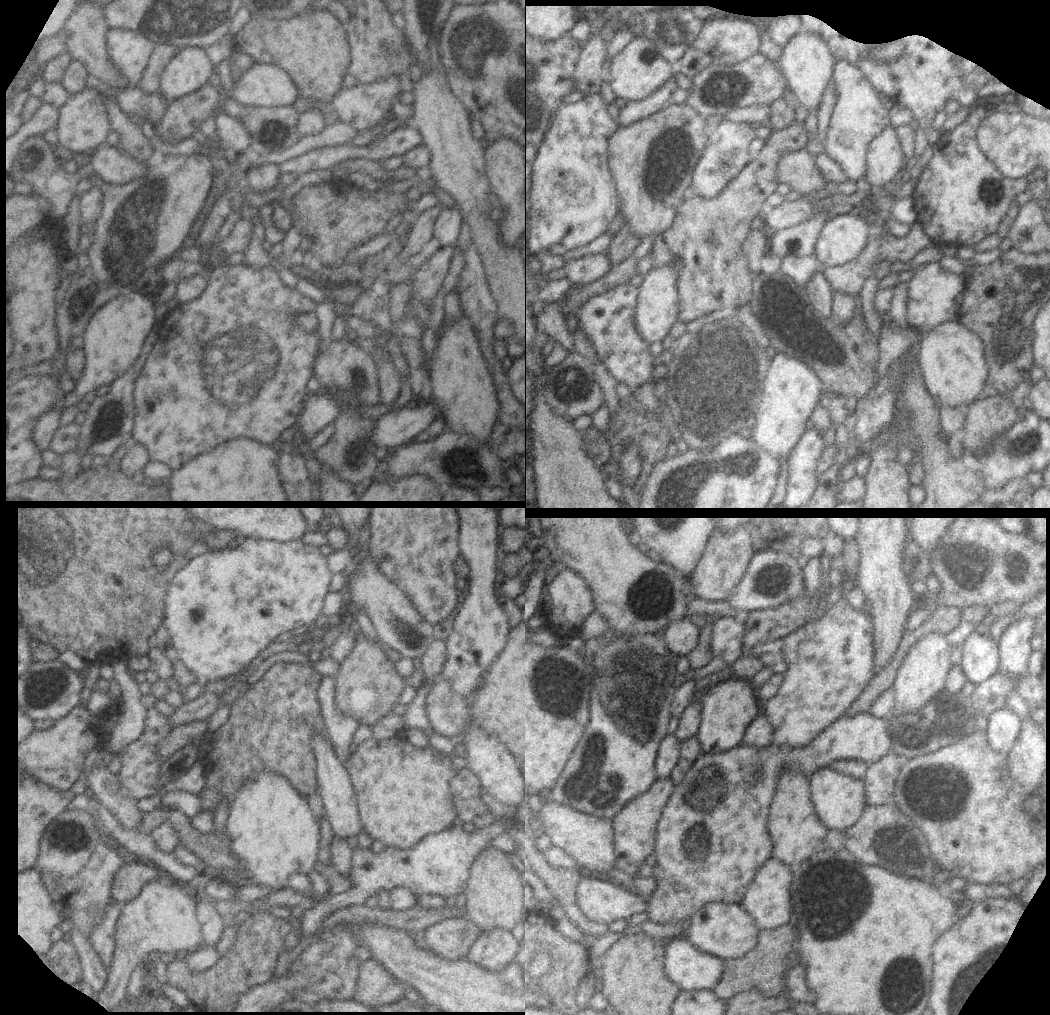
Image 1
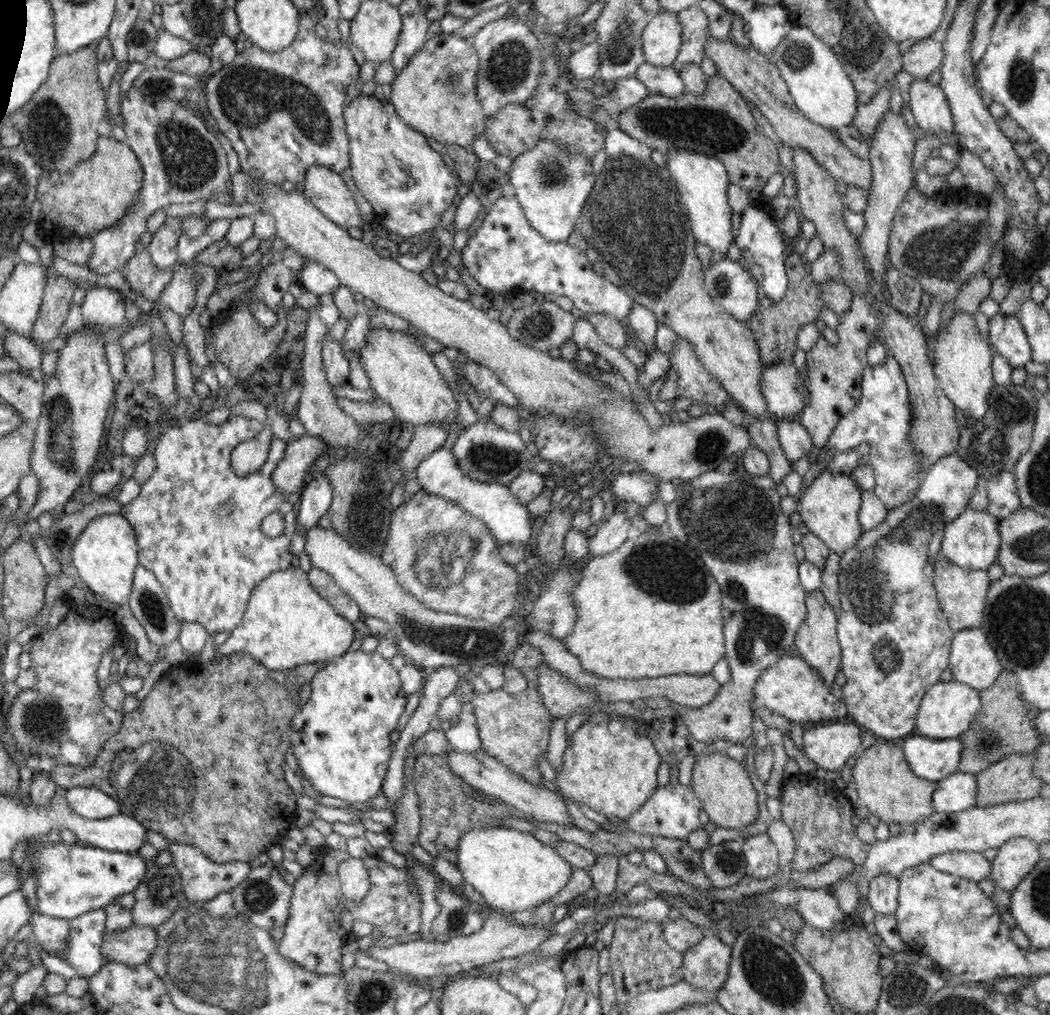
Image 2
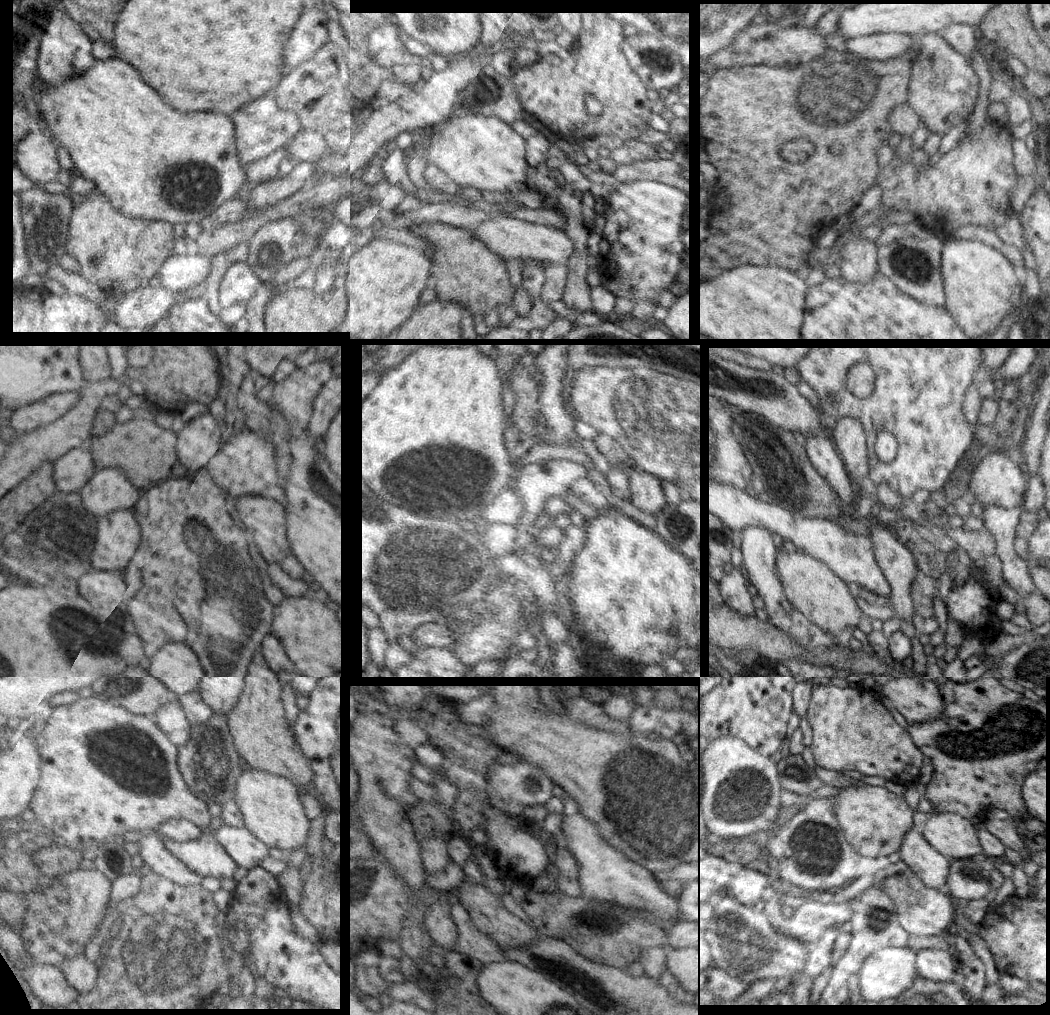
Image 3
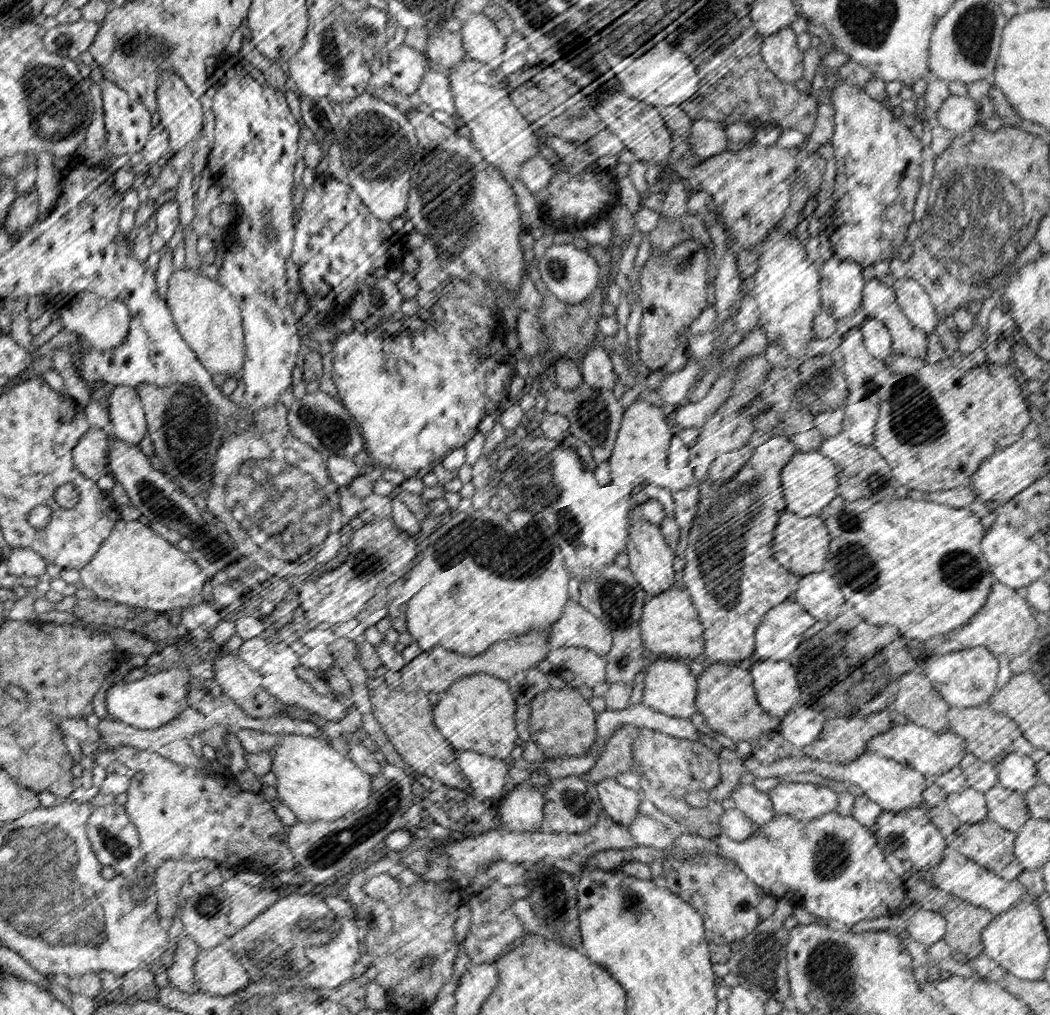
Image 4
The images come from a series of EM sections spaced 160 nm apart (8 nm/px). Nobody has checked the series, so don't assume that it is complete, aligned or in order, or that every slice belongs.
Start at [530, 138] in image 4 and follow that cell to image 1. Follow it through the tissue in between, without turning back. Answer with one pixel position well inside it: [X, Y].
[791, 390]

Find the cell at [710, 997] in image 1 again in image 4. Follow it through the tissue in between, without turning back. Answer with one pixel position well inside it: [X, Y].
[801, 726]

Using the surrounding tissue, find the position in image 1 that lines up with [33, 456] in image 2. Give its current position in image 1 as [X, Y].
[109, 206]

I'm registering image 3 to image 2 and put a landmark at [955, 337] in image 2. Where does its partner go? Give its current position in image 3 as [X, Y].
[277, 821]

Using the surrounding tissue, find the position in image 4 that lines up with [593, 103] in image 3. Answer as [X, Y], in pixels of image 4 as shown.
[189, 811]

